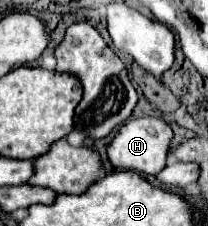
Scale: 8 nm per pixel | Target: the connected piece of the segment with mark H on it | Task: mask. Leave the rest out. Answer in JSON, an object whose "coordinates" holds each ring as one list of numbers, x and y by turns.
{"coordinates":[[157,117,131,119,125,125,121,125,117,137,107,147,109,163,117,169,137,171,137,173,145,173,145,175,157,175,165,167,165,157,169,151,171,137,173,137,173,133,163,119,157,119]]}

